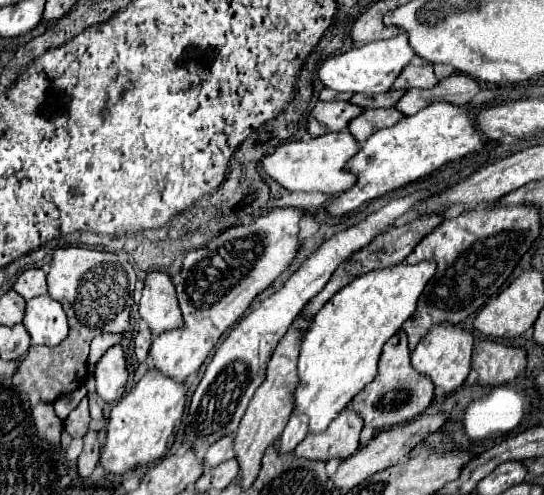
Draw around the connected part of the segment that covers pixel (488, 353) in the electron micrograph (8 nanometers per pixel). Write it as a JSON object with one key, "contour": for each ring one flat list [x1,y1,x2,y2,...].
{"contour":[[484,339,474,347,472,369,478,371,478,383,512,383,526,365,526,349,512,347,494,339]]}

